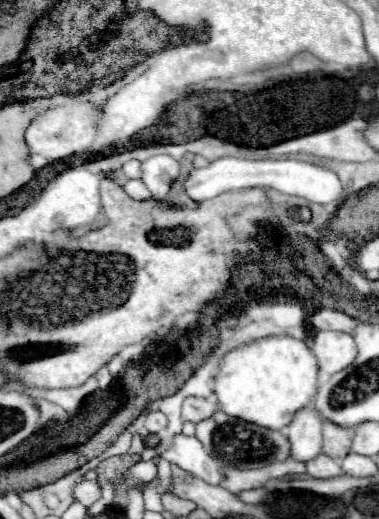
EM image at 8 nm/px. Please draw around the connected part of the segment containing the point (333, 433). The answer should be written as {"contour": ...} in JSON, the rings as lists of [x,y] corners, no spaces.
{"contour":[[[324,421],[324,445],[322,453],[332,459],[342,459],[350,453],[354,429],[344,429],[340,425],[332,425],[332,421]]]}

